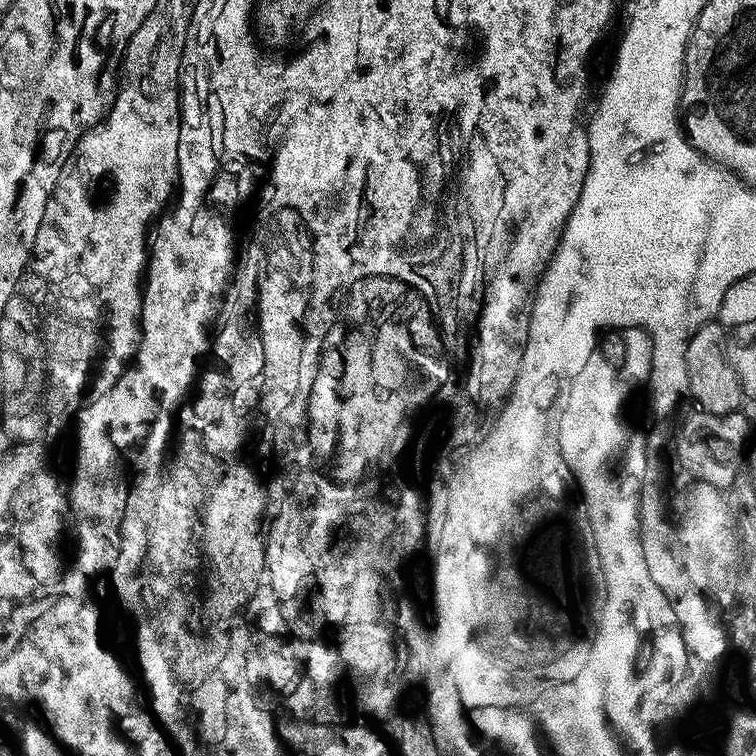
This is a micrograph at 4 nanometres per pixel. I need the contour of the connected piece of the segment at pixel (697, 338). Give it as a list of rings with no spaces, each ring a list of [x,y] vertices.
[[[715,320],[707,321],[695,329],[684,353],[684,369],[687,372],[688,392],[701,404],[703,413],[711,416],[729,416],[739,413],[746,393],[741,382],[739,369],[731,358],[730,338],[727,327]]]

